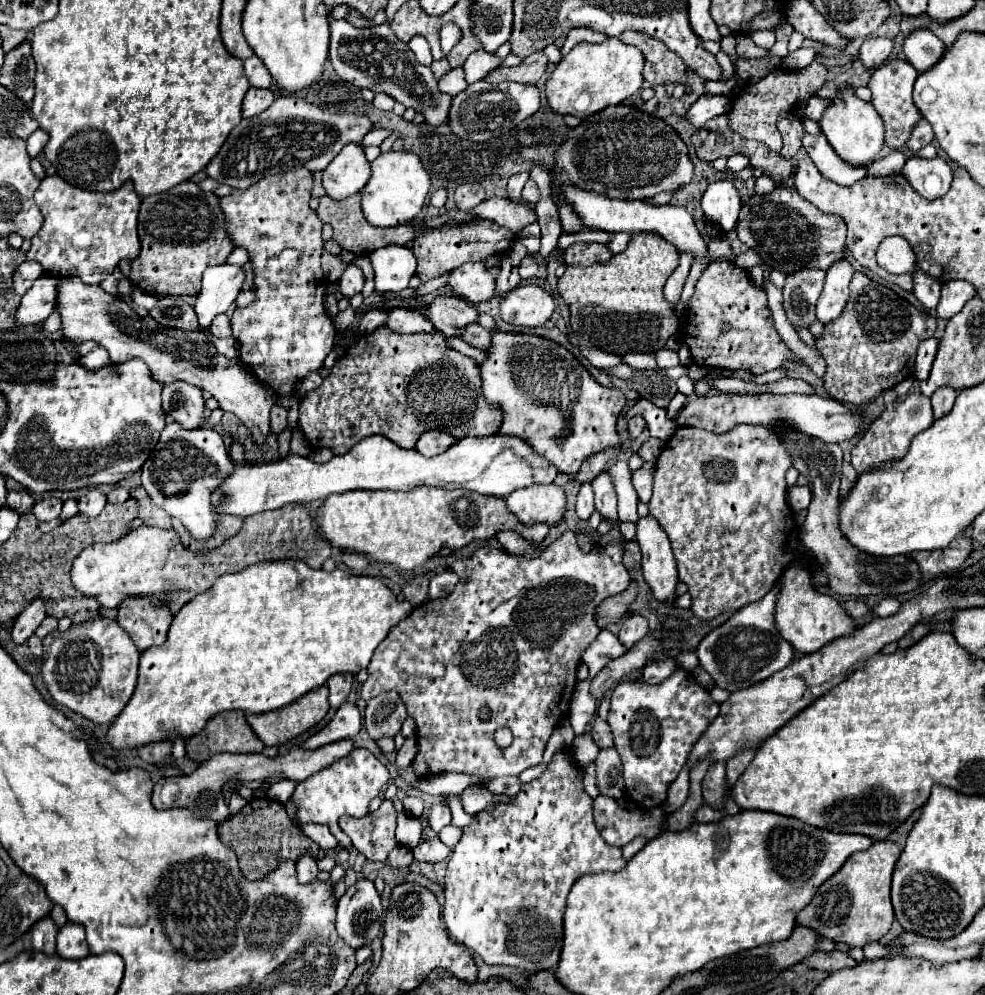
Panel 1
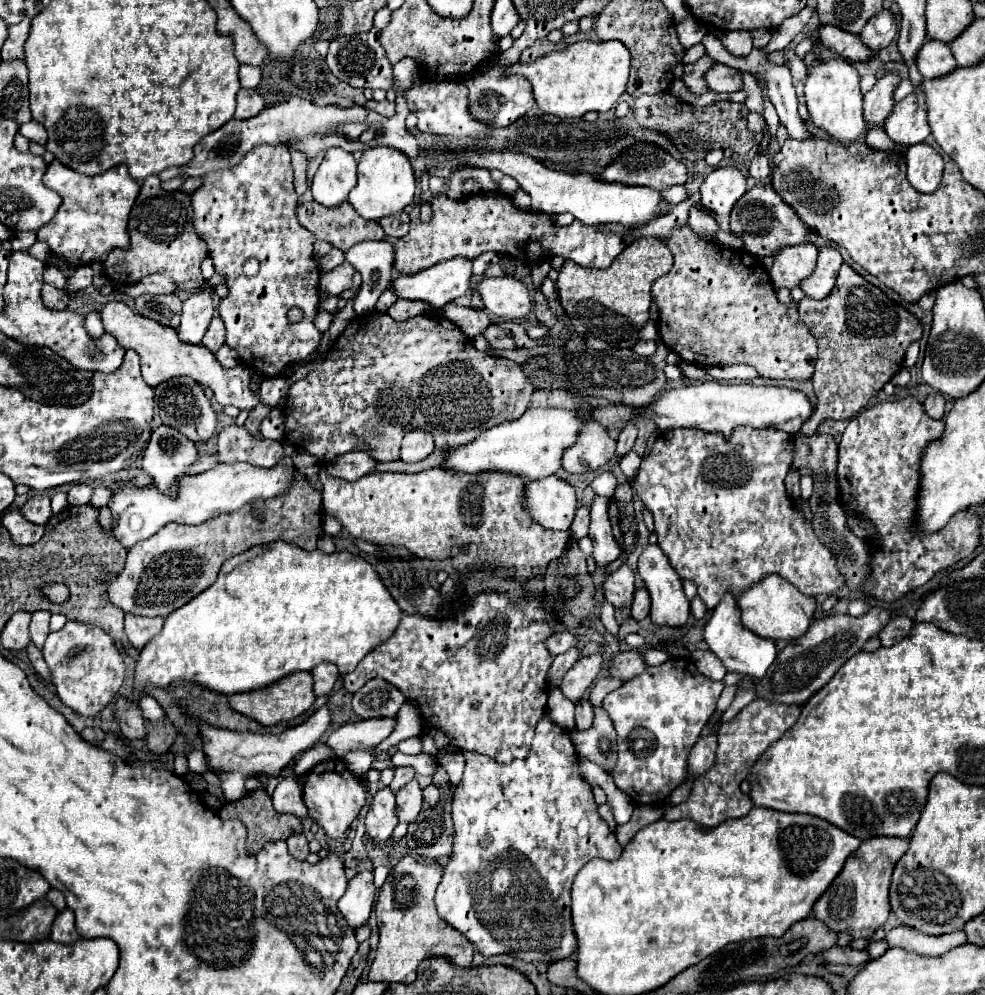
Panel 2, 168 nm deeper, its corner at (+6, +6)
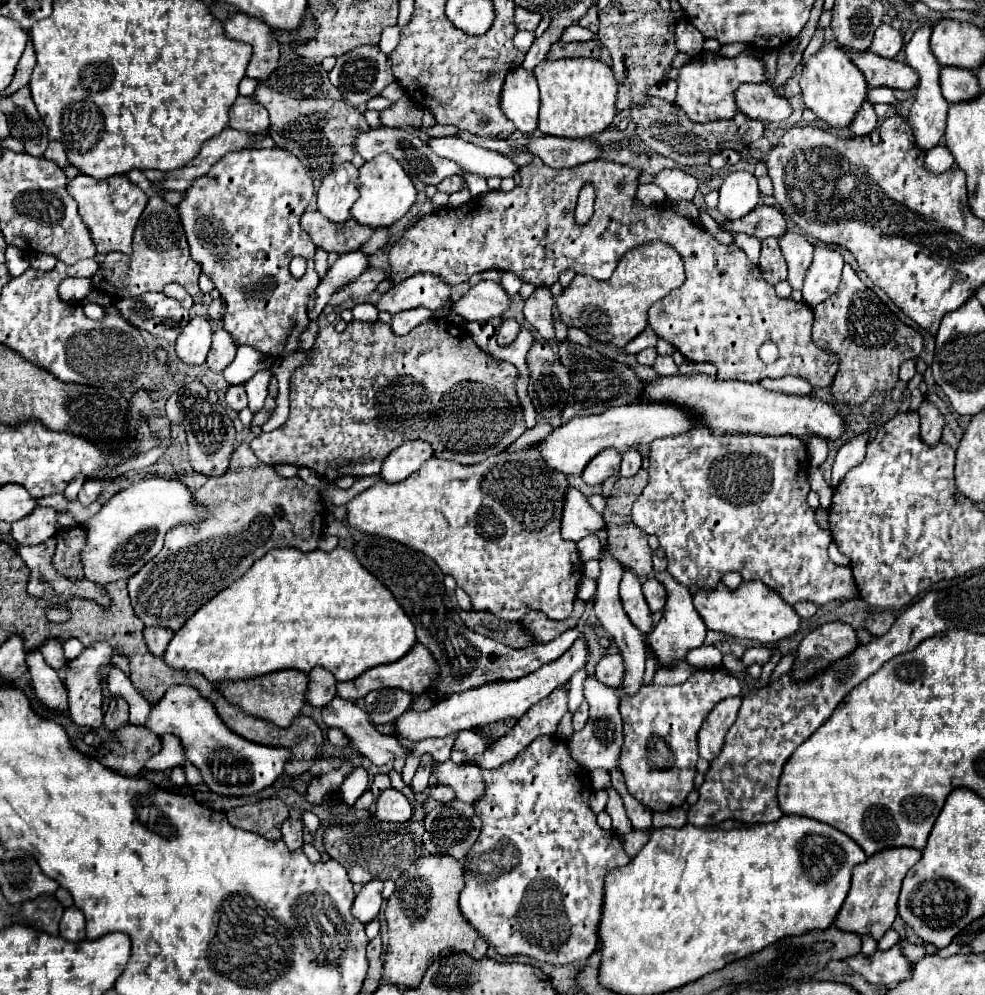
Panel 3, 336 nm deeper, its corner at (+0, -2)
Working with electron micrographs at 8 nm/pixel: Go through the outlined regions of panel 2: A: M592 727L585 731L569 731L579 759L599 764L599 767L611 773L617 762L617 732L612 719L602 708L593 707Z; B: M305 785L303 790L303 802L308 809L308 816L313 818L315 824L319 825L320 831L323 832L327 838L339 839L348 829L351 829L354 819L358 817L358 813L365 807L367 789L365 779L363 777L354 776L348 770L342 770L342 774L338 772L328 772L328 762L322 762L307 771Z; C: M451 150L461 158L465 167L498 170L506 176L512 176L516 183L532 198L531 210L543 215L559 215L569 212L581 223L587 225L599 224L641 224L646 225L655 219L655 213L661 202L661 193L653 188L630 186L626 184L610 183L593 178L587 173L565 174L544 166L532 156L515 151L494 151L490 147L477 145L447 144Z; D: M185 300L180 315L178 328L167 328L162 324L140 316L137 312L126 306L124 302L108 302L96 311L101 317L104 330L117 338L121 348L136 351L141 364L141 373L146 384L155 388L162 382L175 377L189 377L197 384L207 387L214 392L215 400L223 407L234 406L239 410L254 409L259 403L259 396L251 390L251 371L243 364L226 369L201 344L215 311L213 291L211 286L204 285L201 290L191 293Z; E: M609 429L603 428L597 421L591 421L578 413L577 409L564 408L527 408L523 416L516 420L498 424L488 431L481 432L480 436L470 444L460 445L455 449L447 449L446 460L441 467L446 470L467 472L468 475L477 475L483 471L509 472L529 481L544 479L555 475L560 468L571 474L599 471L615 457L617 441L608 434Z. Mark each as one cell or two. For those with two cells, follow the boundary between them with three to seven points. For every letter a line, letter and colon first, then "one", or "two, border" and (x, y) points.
A: one
B: one
C: one
D: two, border (175, 329), (177, 336), (184, 342), (200, 343)
E: two, border (584, 418), (577, 438), (563, 452), (561, 461), (563, 467)

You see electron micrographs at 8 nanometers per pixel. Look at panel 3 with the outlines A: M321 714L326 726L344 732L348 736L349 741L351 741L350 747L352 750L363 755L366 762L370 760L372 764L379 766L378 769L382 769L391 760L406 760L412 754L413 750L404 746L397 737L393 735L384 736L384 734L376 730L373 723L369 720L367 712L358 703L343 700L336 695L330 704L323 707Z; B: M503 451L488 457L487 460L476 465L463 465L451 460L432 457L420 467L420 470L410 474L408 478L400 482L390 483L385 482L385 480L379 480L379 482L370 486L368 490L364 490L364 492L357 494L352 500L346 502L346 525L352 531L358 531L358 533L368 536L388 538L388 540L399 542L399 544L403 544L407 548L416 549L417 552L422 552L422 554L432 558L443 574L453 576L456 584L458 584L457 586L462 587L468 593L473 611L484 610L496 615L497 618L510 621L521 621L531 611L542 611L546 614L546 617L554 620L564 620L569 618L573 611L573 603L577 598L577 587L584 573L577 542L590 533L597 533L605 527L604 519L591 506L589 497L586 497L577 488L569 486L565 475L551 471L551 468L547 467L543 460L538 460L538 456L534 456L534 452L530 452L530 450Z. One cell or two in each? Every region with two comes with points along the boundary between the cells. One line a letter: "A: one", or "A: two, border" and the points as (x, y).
A: one
B: two, border (568, 485), (562, 496), (558, 530), (564, 539), (576, 543)

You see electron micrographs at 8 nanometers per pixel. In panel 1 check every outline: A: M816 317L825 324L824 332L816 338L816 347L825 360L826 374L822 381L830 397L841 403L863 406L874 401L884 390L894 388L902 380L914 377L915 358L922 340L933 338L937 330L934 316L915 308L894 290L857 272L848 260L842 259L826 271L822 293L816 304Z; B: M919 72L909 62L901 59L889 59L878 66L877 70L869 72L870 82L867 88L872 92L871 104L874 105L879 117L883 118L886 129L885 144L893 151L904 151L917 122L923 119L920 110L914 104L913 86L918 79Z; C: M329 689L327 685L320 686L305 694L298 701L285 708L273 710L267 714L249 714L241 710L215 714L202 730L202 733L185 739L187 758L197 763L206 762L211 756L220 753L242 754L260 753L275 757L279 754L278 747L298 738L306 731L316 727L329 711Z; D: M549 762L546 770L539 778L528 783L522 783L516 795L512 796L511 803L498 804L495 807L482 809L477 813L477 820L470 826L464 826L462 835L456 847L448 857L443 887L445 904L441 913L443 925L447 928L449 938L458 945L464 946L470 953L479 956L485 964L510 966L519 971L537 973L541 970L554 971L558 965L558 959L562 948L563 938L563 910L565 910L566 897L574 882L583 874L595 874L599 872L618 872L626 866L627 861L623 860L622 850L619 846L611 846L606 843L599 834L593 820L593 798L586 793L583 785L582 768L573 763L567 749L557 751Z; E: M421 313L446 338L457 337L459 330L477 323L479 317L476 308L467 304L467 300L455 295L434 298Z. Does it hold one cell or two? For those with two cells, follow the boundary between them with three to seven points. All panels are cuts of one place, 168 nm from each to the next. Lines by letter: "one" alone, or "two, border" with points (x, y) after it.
A: two, border (856, 271), (851, 276), (849, 296), (841, 313), (825, 325)
B: one
C: two, border (245, 713), (247, 724), (257, 737), (266, 745), (277, 747)
D: one
E: one

